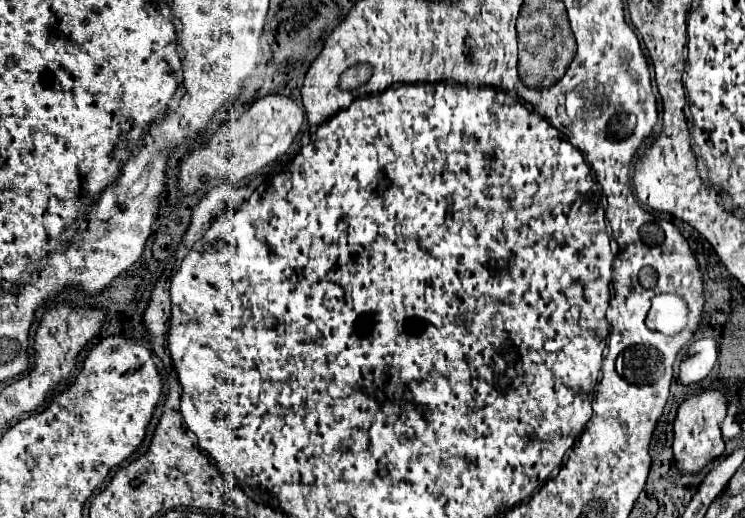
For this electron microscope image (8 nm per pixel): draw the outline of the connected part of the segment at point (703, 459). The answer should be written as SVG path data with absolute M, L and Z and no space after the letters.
M721 390L701 392L691 396L679 406L675 418L675 436L673 436L673 458L675 466L683 474L701 472L711 460L719 458L725 452L725 442L721 438L721 422L727 414L727 396Z

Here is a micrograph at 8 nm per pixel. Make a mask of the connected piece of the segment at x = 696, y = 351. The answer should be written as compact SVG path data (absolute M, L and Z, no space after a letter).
M703 338L693 342L687 350L685 360L681 362L679 382L687 388L701 382L715 366L715 360L717 360L717 342L713 338Z

